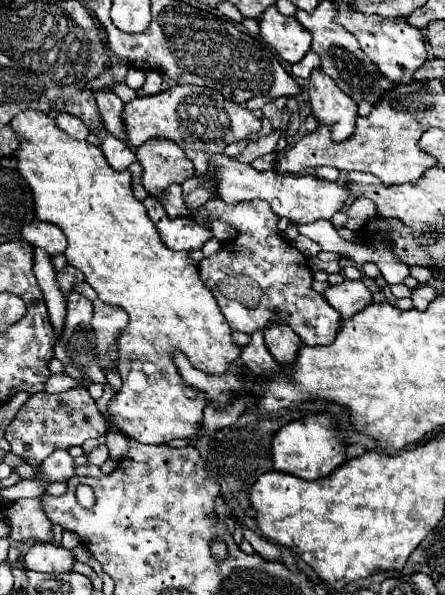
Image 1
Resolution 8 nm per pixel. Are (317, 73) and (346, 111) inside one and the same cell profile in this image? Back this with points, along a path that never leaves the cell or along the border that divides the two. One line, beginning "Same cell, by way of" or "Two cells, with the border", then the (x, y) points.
Same cell, by way of (339, 113)

